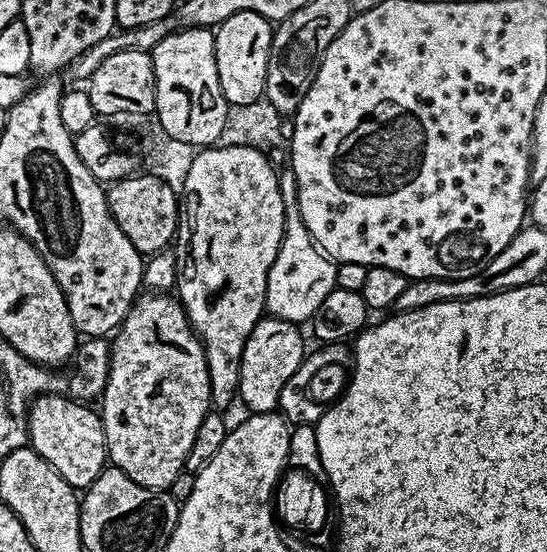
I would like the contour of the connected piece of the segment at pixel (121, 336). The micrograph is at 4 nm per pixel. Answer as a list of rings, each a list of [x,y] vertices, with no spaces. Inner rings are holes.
[[[143,293],[131,304],[129,313],[114,332],[110,350],[108,381],[101,396],[108,460],[143,488],[168,490],[185,469],[201,421],[205,421],[213,407],[203,343],[191,328],[178,298],[167,293]]]

